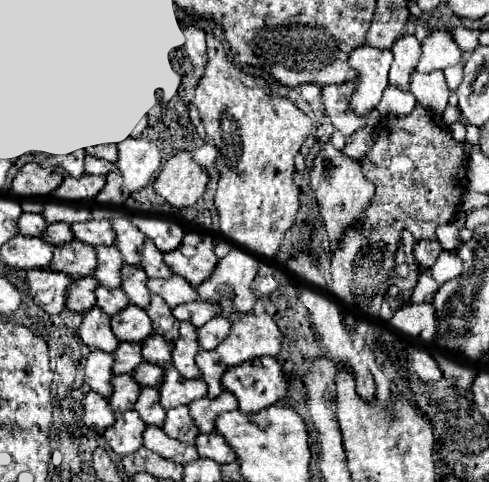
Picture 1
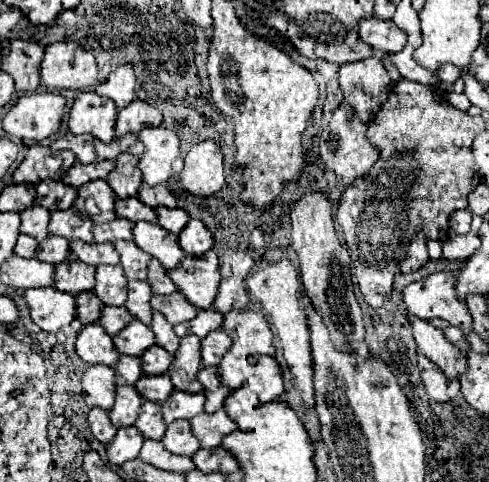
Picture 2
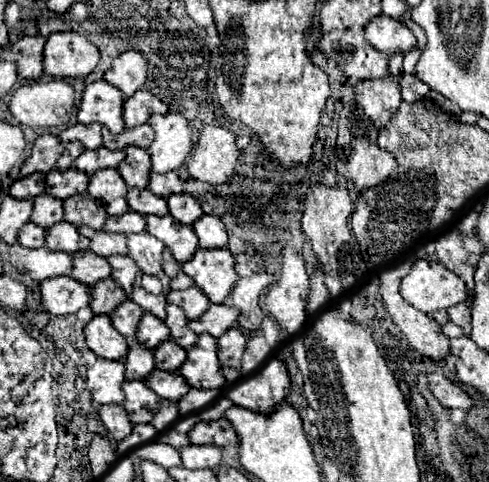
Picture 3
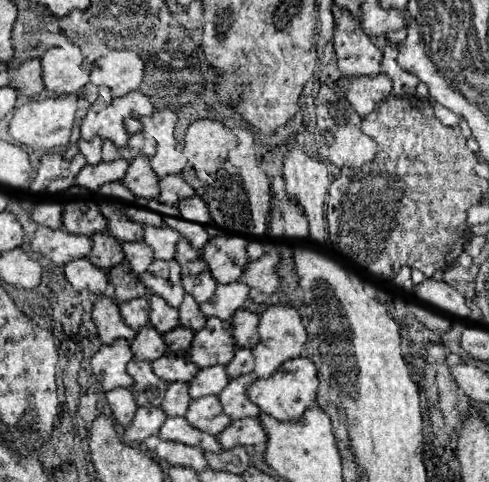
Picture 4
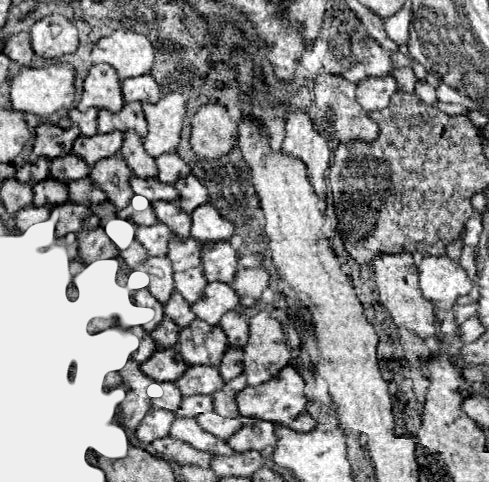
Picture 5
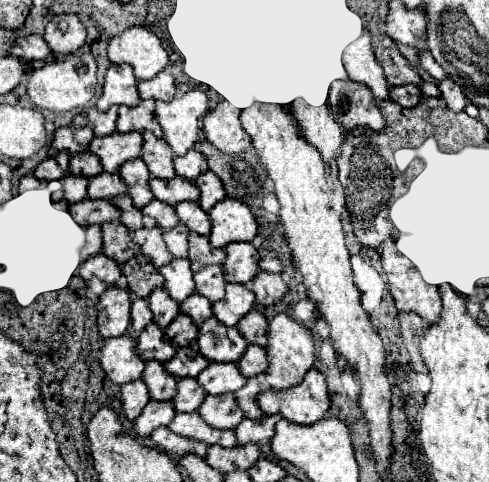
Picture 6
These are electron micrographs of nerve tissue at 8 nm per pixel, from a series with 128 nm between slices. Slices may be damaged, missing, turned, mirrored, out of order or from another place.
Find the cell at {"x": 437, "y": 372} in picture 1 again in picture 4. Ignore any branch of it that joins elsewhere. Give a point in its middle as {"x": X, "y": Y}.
{"x": 479, "y": 386}

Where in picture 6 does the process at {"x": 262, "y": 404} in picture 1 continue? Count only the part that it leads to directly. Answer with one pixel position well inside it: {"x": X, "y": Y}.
{"x": 308, "y": 403}

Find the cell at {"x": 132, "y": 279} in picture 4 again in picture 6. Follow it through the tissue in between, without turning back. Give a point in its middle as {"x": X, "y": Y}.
{"x": 143, "y": 276}

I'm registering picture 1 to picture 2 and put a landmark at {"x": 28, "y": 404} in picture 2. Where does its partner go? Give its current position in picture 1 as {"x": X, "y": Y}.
{"x": 34, "y": 388}

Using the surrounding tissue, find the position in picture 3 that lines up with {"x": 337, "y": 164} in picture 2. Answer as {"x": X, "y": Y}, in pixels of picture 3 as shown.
{"x": 350, "y": 188}

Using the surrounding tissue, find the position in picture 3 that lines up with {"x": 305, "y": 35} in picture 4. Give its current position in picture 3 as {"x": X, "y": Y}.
{"x": 321, "y": 36}

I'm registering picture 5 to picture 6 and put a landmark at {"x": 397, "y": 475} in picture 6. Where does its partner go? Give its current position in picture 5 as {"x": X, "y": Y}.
{"x": 407, "y": 477}

